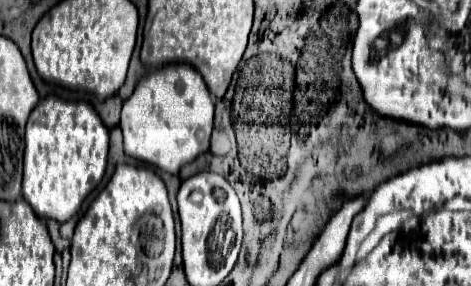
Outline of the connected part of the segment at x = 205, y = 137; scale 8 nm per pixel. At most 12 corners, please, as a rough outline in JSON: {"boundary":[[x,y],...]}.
{"boundary":[[165,64],[123,102],[125,154],[179,174],[209,150],[215,104]]}

